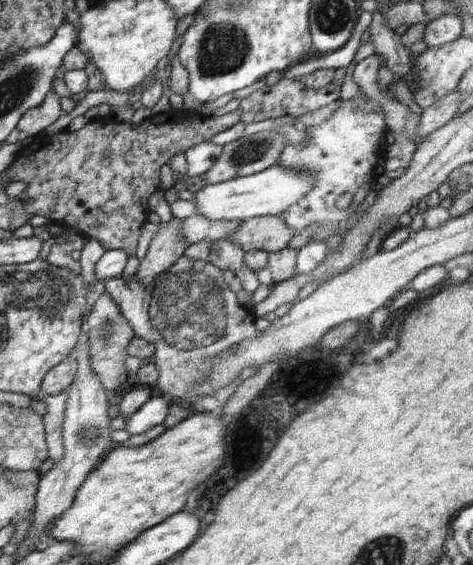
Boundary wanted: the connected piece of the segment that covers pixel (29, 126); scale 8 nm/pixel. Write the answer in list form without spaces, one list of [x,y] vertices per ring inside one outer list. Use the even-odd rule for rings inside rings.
[[[51,89],[42,105],[32,108],[19,121],[19,131],[23,133],[23,136],[36,137],[37,133],[57,121],[63,114],[60,102],[60,97]]]

